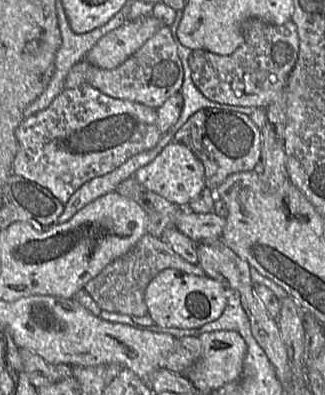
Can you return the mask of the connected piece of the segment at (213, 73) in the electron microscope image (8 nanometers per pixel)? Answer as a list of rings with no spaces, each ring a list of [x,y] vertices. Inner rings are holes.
[[[249,18],[241,24],[241,34],[243,42],[229,55],[193,50],[188,57],[191,79],[197,89],[211,101],[266,109],[277,92],[285,87],[297,60],[297,27],[291,20],[273,25],[259,18]]]

